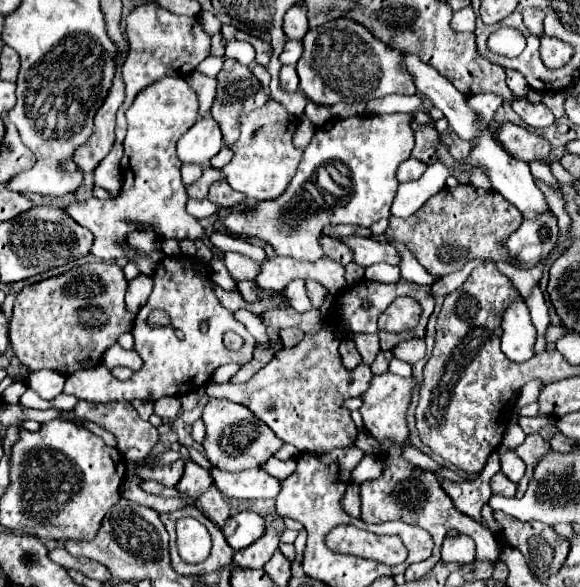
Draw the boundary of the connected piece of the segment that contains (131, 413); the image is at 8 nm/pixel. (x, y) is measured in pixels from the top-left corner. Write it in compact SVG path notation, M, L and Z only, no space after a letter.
M79 400L77 406L77 416L83 418L83 420L89 420L89 422L95 422L97 426L113 432L117 436L117 450L123 454L125 460L139 460L139 458L145 458L151 448L157 444L159 440L159 434L155 430L155 426L151 426L149 422L143 422L137 414L137 410L129 404L129 402L107 402L107 404L95 404L95 402L85 402L85 400Z

